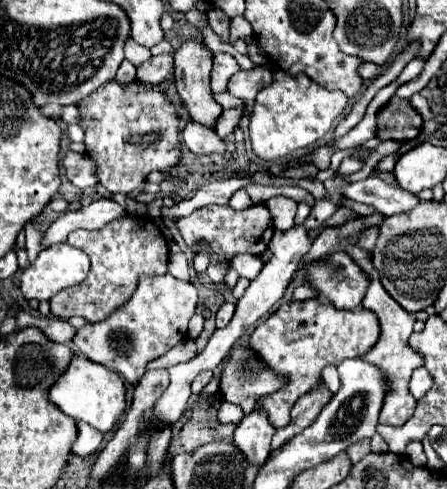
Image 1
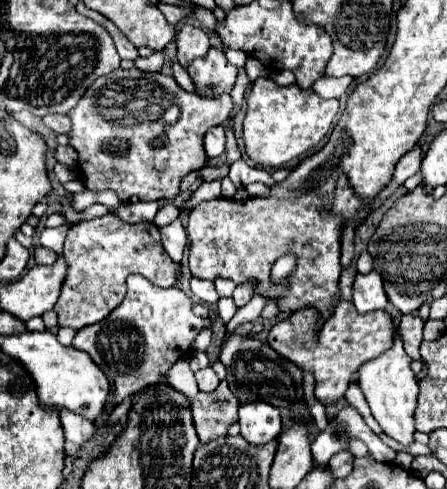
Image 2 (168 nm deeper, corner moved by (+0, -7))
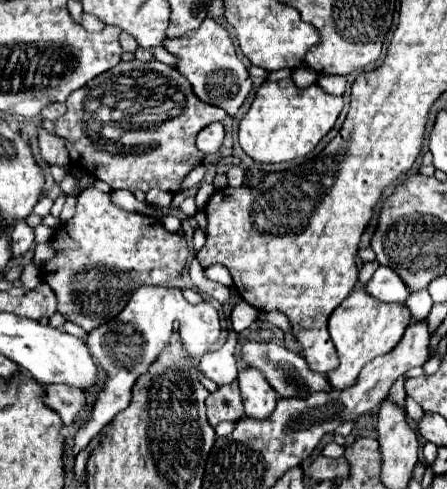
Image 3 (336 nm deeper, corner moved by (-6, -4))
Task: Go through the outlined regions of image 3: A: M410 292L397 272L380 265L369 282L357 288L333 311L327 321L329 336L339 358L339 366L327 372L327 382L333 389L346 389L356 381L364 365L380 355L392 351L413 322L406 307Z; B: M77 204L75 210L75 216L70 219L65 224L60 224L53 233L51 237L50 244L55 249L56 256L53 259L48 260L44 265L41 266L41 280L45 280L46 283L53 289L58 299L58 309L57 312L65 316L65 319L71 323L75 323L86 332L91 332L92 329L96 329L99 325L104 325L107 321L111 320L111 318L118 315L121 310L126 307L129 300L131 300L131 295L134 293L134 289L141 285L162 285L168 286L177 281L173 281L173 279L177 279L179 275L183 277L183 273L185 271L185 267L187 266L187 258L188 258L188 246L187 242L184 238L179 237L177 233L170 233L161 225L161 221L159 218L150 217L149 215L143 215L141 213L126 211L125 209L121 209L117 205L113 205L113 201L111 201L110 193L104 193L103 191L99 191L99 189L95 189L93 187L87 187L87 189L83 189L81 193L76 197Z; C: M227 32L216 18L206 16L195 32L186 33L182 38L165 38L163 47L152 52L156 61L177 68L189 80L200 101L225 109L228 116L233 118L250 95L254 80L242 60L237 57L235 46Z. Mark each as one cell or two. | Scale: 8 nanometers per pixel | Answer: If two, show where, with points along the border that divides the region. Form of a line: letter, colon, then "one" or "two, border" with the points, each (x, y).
A: two, border (361, 288), (377, 300), (404, 303)
B: one
C: two, border (163, 47), (176, 56), (178, 61), (176, 67)

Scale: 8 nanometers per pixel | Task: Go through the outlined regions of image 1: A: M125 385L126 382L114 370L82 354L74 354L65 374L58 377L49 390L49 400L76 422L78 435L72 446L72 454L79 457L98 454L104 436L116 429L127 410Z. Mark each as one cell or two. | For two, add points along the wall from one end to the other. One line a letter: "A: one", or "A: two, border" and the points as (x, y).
A: two, border (76, 422), (83, 420), (104, 435)

